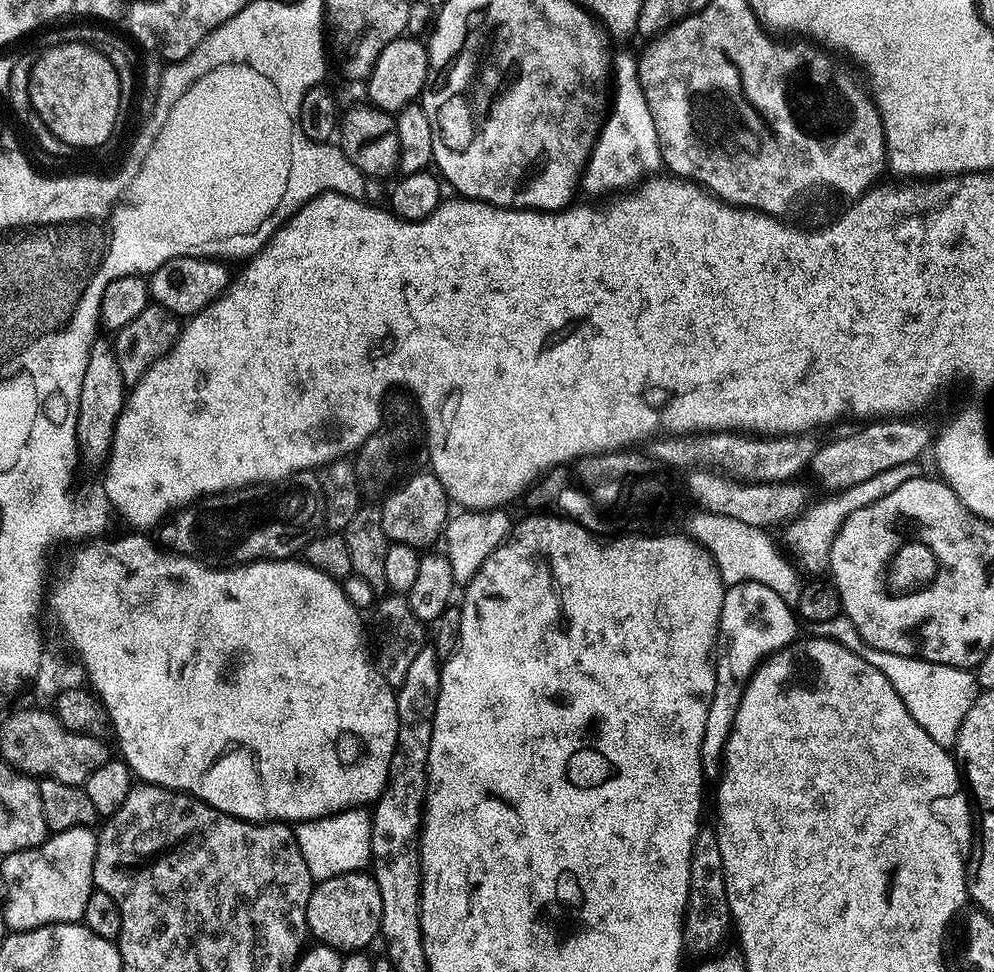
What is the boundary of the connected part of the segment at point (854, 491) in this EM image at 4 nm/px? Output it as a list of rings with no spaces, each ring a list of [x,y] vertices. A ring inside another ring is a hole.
[[[911,463],[894,466],[894,470],[882,470],[882,474],[874,474],[874,478],[866,478],[866,482],[858,482],[858,486],[837,491],[831,495],[834,497],[830,500],[826,500],[814,508],[812,506],[804,515],[783,529],[783,532],[785,531],[783,543],[786,545],[787,555],[805,573],[807,573],[806,571],[820,572],[823,568],[825,571],[832,559],[832,548],[835,546],[835,540],[847,520],[866,506],[870,506],[882,498],[886,498],[894,490],[898,490],[898,486],[902,486],[902,482],[917,475],[918,468],[916,467],[915,463]]]

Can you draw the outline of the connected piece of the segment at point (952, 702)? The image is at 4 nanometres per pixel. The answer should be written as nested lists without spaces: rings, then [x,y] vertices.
[[[843,614],[838,618],[830,618],[830,622],[822,622],[818,625],[818,632],[827,640],[846,646],[846,650],[854,650],[854,654],[866,658],[870,666],[882,670],[890,686],[898,690],[898,698],[906,702],[906,710],[910,710],[914,722],[918,722],[918,726],[922,726],[922,730],[926,730],[926,734],[930,734],[930,738],[934,738],[938,746],[949,750],[955,749],[962,722],[970,714],[970,708],[974,706],[978,695],[975,671],[926,662],[919,660],[917,656],[903,656],[890,654],[886,650],[878,650],[864,641],[862,634],[854,626],[854,622],[850,622],[850,618]]]

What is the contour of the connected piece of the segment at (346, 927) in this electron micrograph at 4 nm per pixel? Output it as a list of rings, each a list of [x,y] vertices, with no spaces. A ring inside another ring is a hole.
[[[367,871],[347,872],[338,874],[329,880],[319,881],[310,894],[310,902],[306,906],[306,922],[313,941],[334,948],[341,954],[359,952],[367,949],[372,939],[380,936],[380,923],[382,922],[382,890],[378,890],[375,876]]]

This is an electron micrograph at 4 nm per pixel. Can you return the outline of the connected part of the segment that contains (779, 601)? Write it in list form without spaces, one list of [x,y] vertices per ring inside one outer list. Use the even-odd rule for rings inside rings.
[[[747,580],[745,584],[731,585],[725,591],[724,609],[720,615],[718,651],[714,656],[716,693],[712,699],[712,709],[706,718],[706,734],[702,734],[700,757],[705,777],[719,777],[724,747],[730,738],[748,679],[768,657],[781,652],[797,639],[796,620],[798,621],[798,616],[793,605],[787,604],[777,592],[770,590],[770,586]]]

